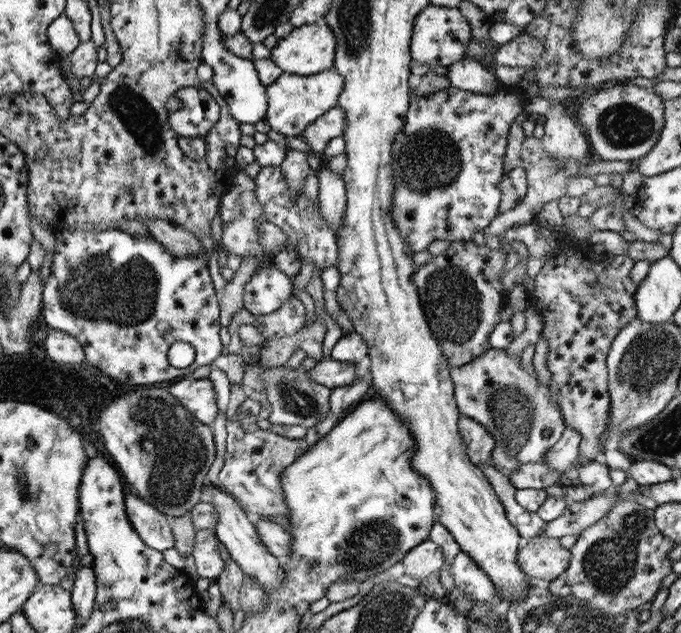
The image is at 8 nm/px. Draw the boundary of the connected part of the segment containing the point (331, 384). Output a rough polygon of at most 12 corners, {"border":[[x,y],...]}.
{"border":[[322,358],[308,378],[330,389],[349,385],[357,363]]}

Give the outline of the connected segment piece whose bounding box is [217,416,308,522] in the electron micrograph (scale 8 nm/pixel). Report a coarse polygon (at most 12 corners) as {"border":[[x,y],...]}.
{"border":[[240,416],[225,421],[219,484],[284,522],[281,473],[308,449]]}

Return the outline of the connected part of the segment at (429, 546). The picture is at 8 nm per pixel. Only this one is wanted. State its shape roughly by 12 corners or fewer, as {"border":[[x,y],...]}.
{"border":[[429,539],[401,558],[404,573],[419,583],[445,567],[441,549]]}

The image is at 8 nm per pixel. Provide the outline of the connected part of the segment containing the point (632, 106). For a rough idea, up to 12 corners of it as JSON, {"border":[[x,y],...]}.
{"border":[[599,88],[577,123],[595,159],[641,159],[664,124],[661,97]]}

